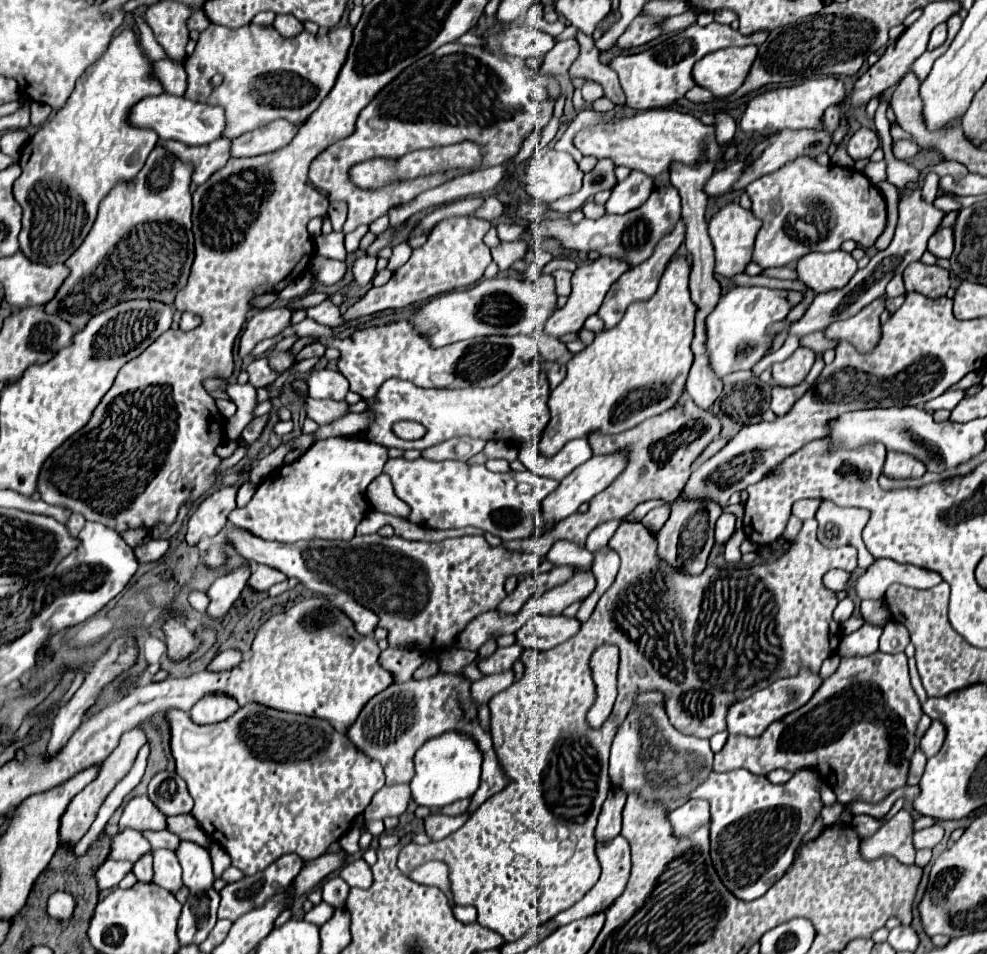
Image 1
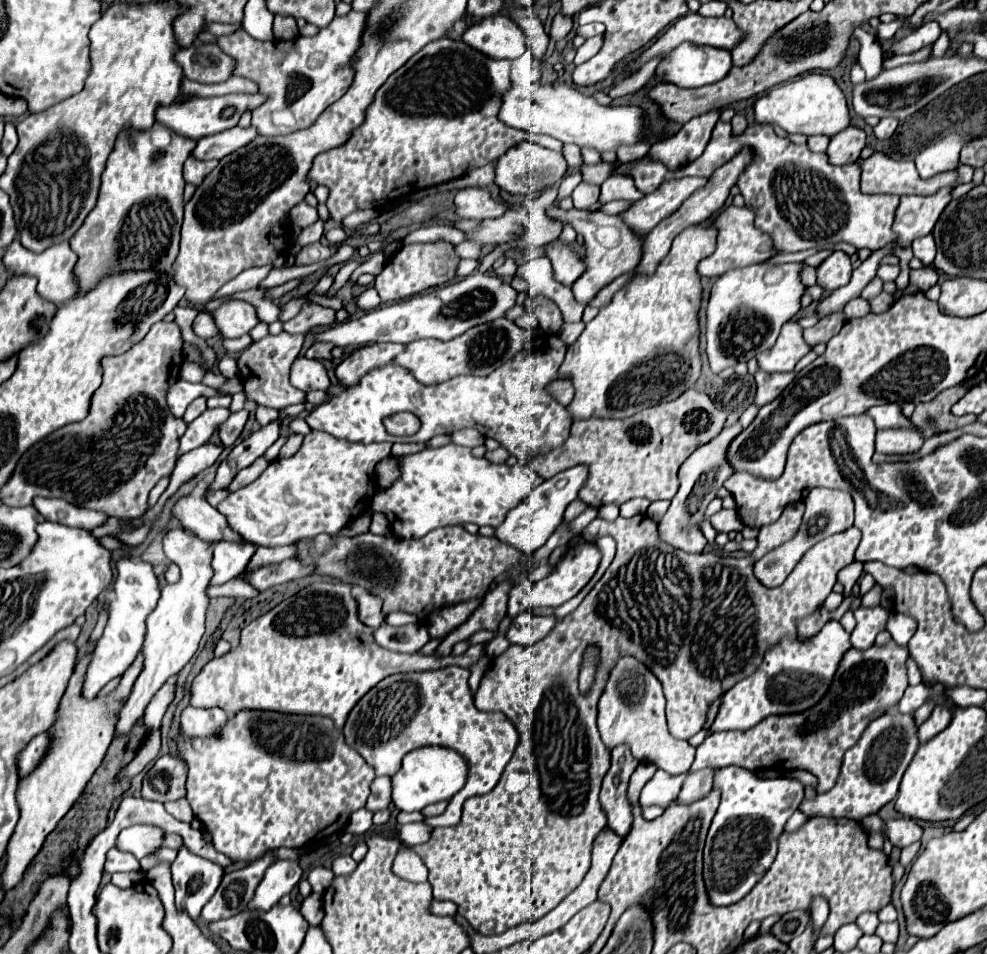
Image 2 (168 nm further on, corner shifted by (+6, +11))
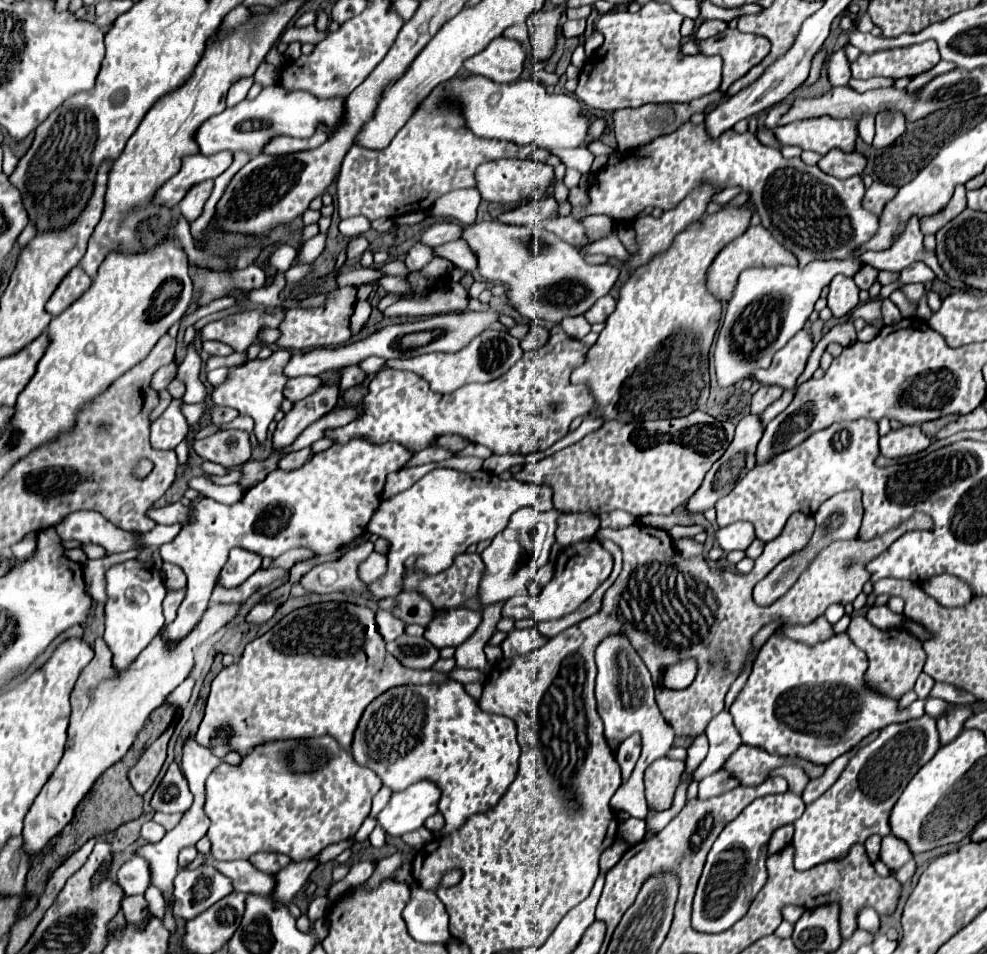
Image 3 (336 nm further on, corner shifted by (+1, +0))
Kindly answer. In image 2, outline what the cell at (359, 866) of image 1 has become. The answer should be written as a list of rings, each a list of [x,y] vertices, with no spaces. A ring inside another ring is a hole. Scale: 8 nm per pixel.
[[[340,855],[332,863],[332,871],[336,875],[350,875],[354,869],[356,869],[356,861],[352,861],[350,855]]]

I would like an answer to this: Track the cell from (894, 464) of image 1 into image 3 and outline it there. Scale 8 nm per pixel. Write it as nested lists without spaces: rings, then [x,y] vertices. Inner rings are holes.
[[[901,426],[899,430],[891,430],[887,436],[879,440],[881,454],[887,458],[901,458],[909,454],[917,454],[931,444],[931,438],[921,432],[921,426]]]

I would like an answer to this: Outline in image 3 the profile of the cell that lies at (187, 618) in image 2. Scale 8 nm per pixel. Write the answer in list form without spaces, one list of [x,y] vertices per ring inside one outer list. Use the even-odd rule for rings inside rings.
[[[357,438],[313,454],[313,458],[297,470],[273,470],[261,484],[249,488],[245,496],[231,506],[203,498],[195,508],[193,520],[173,542],[161,546],[161,558],[181,566],[187,574],[187,596],[179,606],[175,622],[165,626],[161,634],[175,642],[197,626],[227,554],[235,546],[259,556],[277,558],[301,546],[315,554],[331,554],[359,538],[379,508],[387,474],[401,470],[411,456],[413,454],[399,442],[373,444],[365,438]]]

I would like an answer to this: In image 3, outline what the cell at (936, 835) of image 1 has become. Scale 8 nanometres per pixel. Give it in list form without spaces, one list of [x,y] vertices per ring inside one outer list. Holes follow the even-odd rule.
[[[889,834],[881,842],[881,854],[879,854],[879,858],[891,870],[899,870],[905,862],[909,862],[913,858],[913,854],[911,854],[909,846],[903,840],[899,840],[899,838],[895,838],[895,836]]]

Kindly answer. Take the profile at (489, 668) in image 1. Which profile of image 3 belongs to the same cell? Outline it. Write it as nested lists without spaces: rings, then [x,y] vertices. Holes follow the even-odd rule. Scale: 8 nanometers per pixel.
[[[351,602],[313,604],[287,614],[267,634],[247,644],[239,662],[223,668],[215,676],[195,742],[223,758],[229,750],[245,756],[257,748],[257,744],[267,744],[269,740],[301,740],[329,734],[341,748],[349,750],[363,710],[377,696],[403,684],[439,684],[445,680],[447,676],[441,672],[409,670],[397,664],[385,650],[373,610]]]

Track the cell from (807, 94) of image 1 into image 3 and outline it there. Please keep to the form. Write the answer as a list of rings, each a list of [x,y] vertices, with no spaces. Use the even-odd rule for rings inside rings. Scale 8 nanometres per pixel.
[[[777,104],[767,114],[767,128],[777,134],[777,140],[793,146],[801,146],[801,150],[813,150],[825,156],[829,150],[839,148],[843,152],[855,150],[857,140],[857,122],[855,120],[837,120],[837,118],[815,118],[815,120],[801,120],[787,126],[777,126],[777,120],[787,112],[787,104]]]

